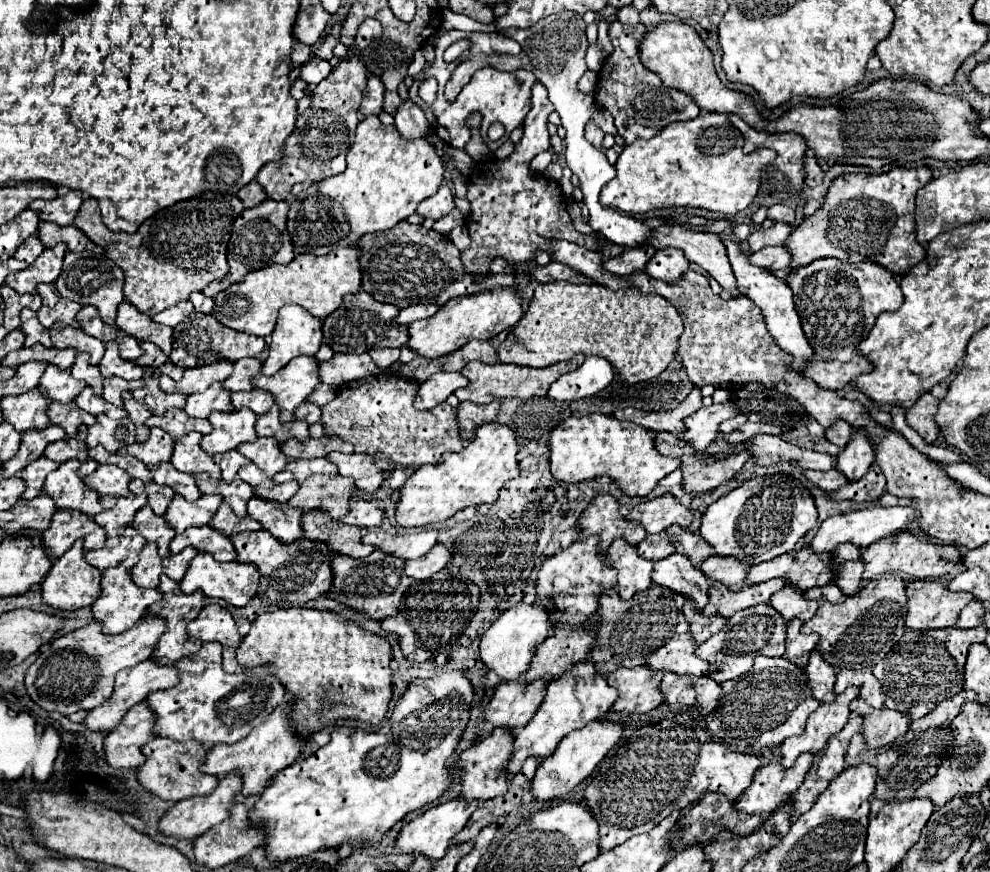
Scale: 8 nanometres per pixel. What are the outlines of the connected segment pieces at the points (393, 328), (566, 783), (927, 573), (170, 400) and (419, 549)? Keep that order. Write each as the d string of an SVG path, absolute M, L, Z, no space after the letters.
M360 290L356 294L348 294L344 304L334 310L330 316L322 320L322 342L330 346L334 352L354 354L354 352L368 352L372 348L402 348L408 340L408 328L398 326L394 322L398 308L392 304L376 302L368 292Z
M600 720L590 722L582 730L570 732L566 738L562 738L556 752L538 764L538 770L532 780L532 788L530 788L534 794L534 800L546 802L546 800L554 800L554 798L566 798L568 792L572 792L584 778L588 778L592 774L592 770L608 754L608 750L620 740L620 736L622 736L620 724L600 722Z
M900 532L896 536L890 538L882 538L874 544L870 544L868 548L860 550L860 560L864 564L864 574L862 580L868 582L878 574L886 574L886 572L902 572L908 576L914 576L918 580L928 580L928 578L938 578L948 574L958 562L960 562L960 552L956 546L942 546L942 544L932 544L926 538L914 536L910 532Z
M158 370L152 372L152 374L146 374L142 378L144 388L134 390L132 396L138 402L146 404L146 408L156 416L164 414L168 408L182 408L186 404L186 396L184 394L166 394L166 392L162 392L160 386L158 386L158 378L160 378Z
M370 528L362 534L362 544L374 544L384 554L398 558L420 558L436 544L436 530L422 530L418 534L388 534L380 528Z

